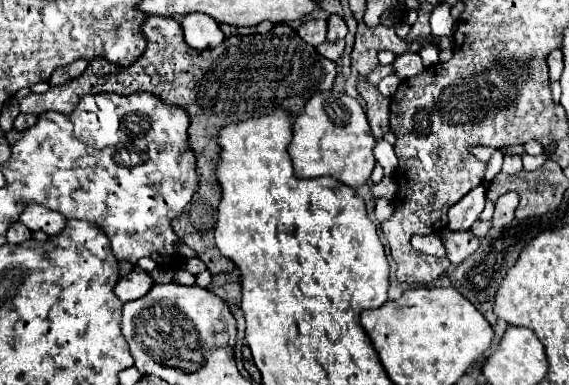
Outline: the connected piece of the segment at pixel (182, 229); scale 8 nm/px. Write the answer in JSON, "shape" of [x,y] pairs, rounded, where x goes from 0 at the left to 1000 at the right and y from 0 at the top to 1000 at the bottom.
{"shape":[[[262,44],[248,65],[248,81],[251,81],[251,91],[258,91],[258,132],[234,169],[213,174],[213,169],[202,169],[202,164],[185,158],[178,148],[163,153],[142,200],[121,210],[118,221],[111,216],[111,221],[90,226],[83,242],[76,242],[76,257],[65,242],[51,242],[44,257],[37,257],[37,294],[72,299],[72,288],[76,294],[100,288],[100,294],[118,299],[132,283],[132,273],[139,268],[139,257],[146,247],[156,247],[156,242],[230,247],[230,242],[241,242],[241,236],[258,236],[258,242],[279,252],[286,268],[308,273],[308,278],[318,278],[322,288],[329,288],[329,299],[336,309],[329,366],[332,366],[332,387],[346,408],[350,496],[343,501],[339,522],[322,543],[318,564],[304,574],[304,600],[329,642],[336,642],[346,657],[346,668],[364,688],[364,699],[374,714],[378,709],[402,709],[402,704],[413,699],[413,688],[402,673],[388,668],[388,657],[385,657],[385,647],[378,642],[378,626],[374,626],[374,595],[378,595],[378,574],[381,574],[381,532],[385,532],[385,512],[388,512],[388,486],[381,481],[381,465],[378,465],[378,429],[385,418],[385,377],[381,377],[385,335],[402,325],[402,319],[417,319],[417,314],[431,314],[431,309],[441,309],[441,304],[476,294],[480,283],[504,283],[515,299],[525,299],[543,252],[585,226],[589,164],[564,148],[554,132],[554,122],[529,106],[529,96],[504,65],[483,65],[466,91],[402,96],[381,127],[364,127],[364,132],[353,132],[353,138],[346,138],[346,132],[339,132],[325,117],[322,75],[318,75],[315,55],[297,55],[290,44]]]}

